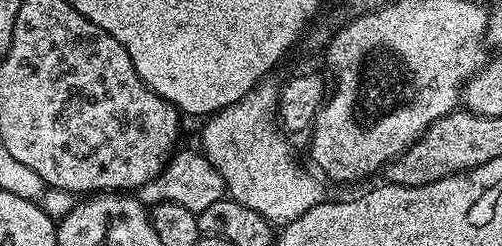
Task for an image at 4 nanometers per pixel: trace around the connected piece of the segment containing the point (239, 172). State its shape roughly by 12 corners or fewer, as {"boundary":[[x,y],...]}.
{"boundary":[[257,83],[203,122],[200,151],[229,198],[285,225],[323,180],[276,127],[280,87]]}

